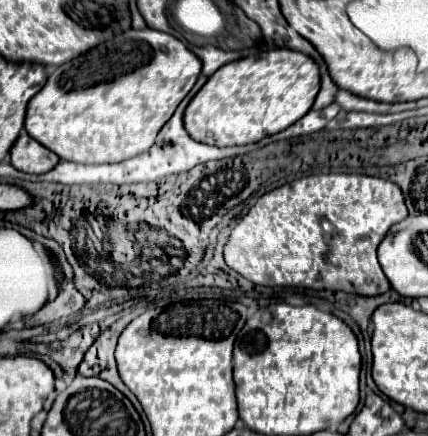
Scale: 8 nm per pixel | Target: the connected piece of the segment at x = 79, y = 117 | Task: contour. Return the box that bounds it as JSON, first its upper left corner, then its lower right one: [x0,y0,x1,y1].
[26,28,202,164]

